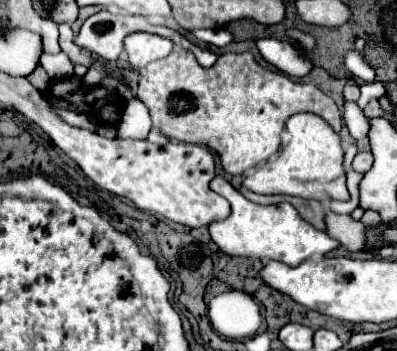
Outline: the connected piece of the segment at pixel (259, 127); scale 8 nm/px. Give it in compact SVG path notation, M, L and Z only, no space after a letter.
M187 51L149 63L139 77L137 97L149 109L153 127L183 143L207 145L219 153L231 175L267 161L281 143L285 121L297 113L321 115L333 131L341 131L341 113L335 101L313 85L293 83L287 75L261 67L251 53L225 53L213 67L203 69Z

